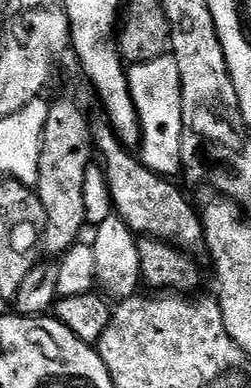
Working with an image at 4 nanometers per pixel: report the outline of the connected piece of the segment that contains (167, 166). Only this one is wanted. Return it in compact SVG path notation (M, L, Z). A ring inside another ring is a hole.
M166 53L148 63L136 63L127 71L127 80L139 114L144 168L164 177L174 176L174 171L181 167L179 150L183 147L181 81L175 60Z

